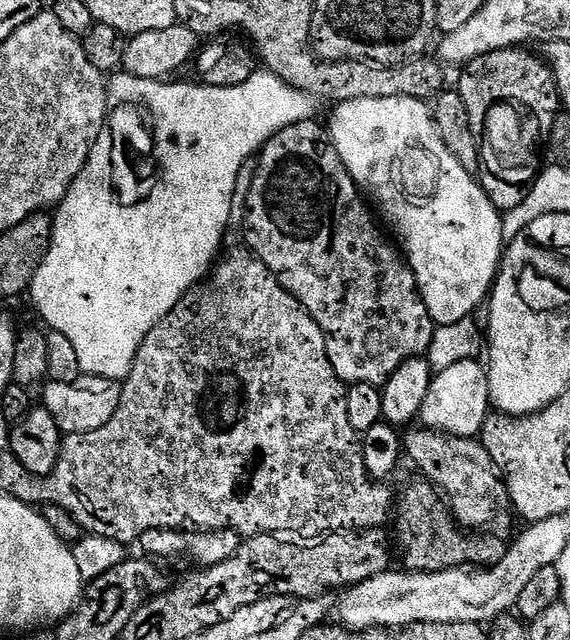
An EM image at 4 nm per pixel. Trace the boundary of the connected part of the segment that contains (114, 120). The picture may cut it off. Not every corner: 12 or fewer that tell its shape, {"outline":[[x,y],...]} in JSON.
{"outline":[[125,80],[29,298],[125,381],[315,96]]}

